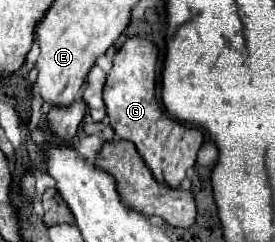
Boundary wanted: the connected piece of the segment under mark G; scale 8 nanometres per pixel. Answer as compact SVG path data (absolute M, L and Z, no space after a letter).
M127 40L113 58L113 68L107 74L103 102L107 106L109 124L115 130L117 140L131 140L137 152L153 172L159 184L179 188L187 170L195 164L197 150L203 144L203 134L195 128L179 124L169 118L155 100L155 62L157 48L147 40Z

